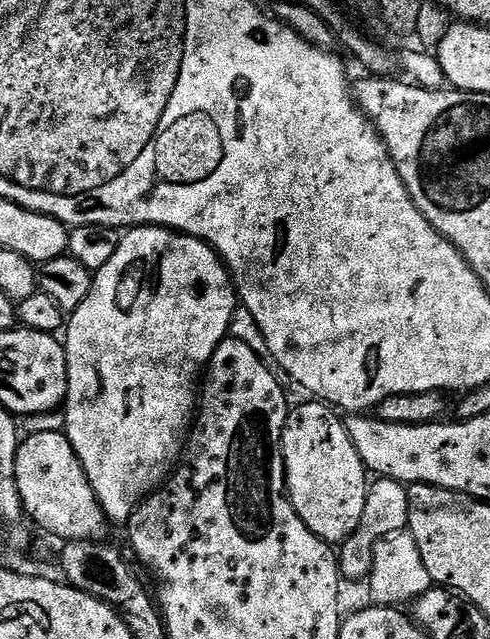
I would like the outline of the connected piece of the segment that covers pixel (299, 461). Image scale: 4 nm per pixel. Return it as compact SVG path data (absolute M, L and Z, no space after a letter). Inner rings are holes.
M319 400L307 401L289 409L284 425L280 441L284 484L292 507L306 528L324 542L340 544L356 531L362 520L370 474L364 469L345 423L336 419L337 411Z

